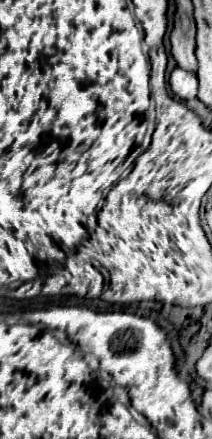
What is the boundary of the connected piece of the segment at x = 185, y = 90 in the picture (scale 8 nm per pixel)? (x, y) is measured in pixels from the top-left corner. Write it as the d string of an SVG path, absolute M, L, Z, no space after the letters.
M174 68L170 74L170 88L180 98L194 98L194 74L188 70Z

